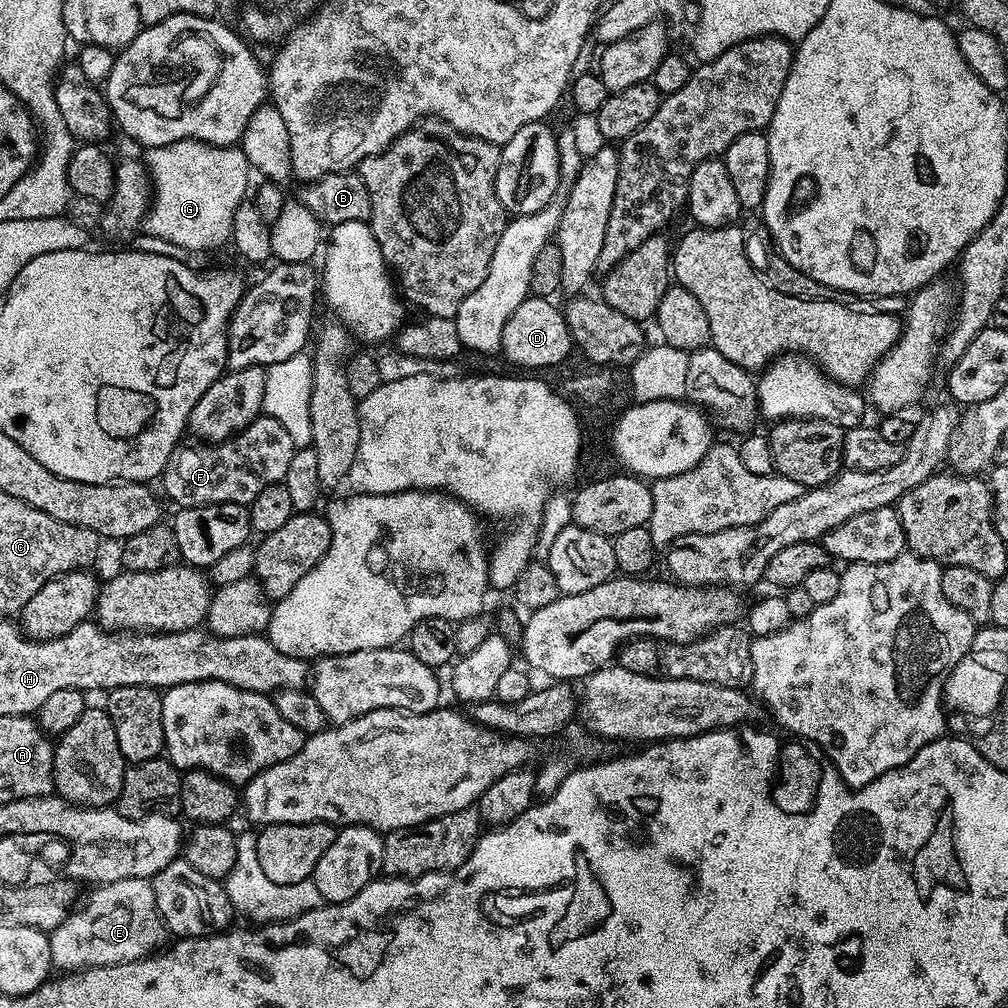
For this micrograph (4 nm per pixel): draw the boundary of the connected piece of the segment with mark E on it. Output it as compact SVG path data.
M126 878L101 884L93 892L96 893L89 898L85 908L77 907L49 935L53 969L75 974L86 968L108 969L115 964L133 964L135 960L153 955L161 947L159 944L166 937L166 929L156 908L151 880Z

